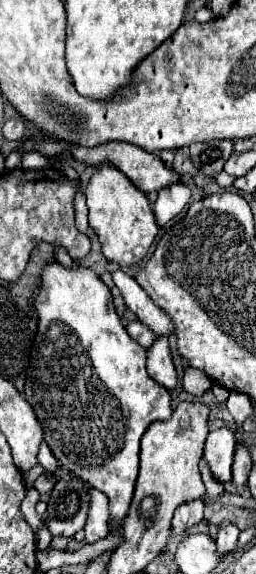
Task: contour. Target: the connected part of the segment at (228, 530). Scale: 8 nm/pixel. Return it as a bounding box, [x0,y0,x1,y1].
[216,522,240,558]

